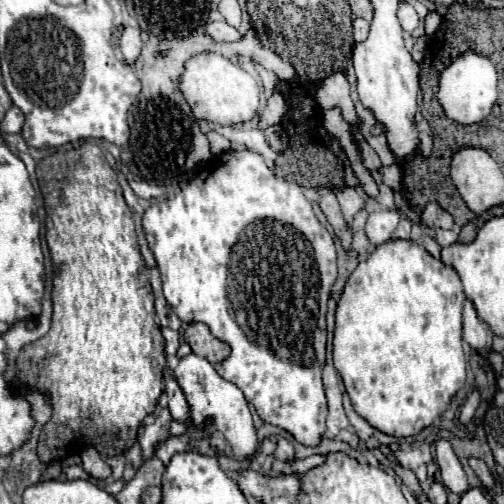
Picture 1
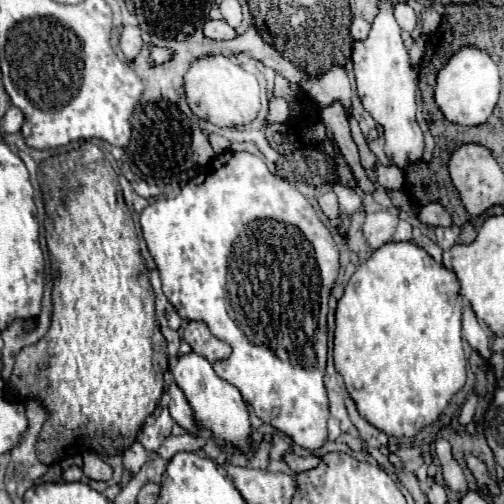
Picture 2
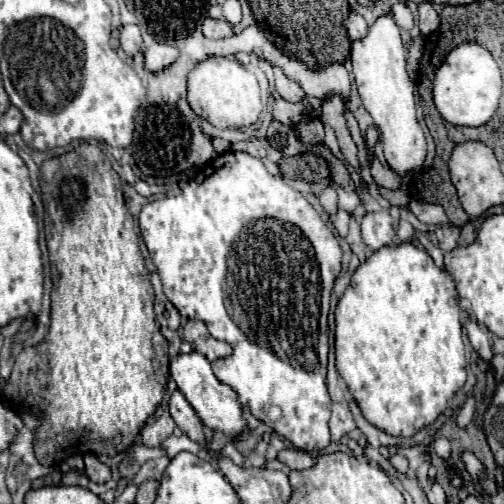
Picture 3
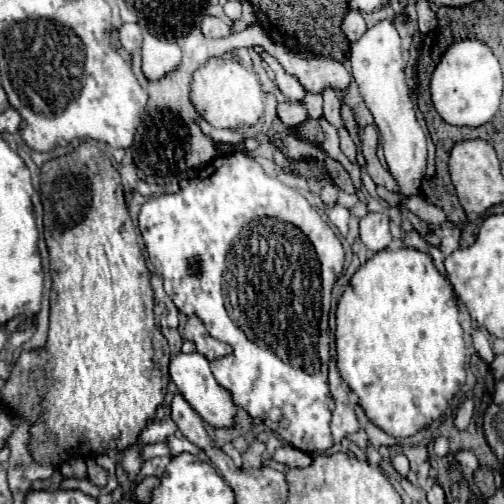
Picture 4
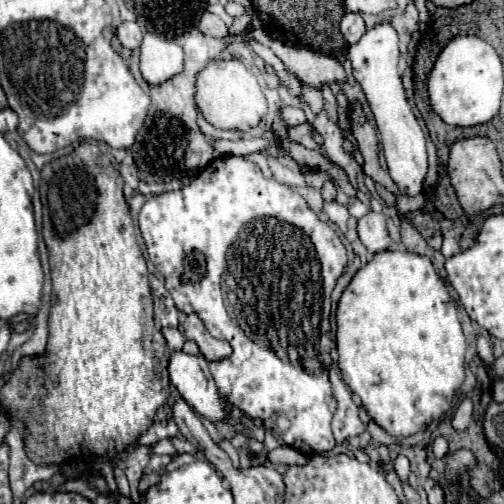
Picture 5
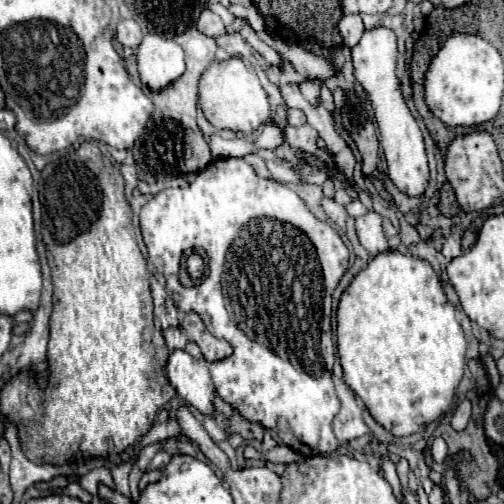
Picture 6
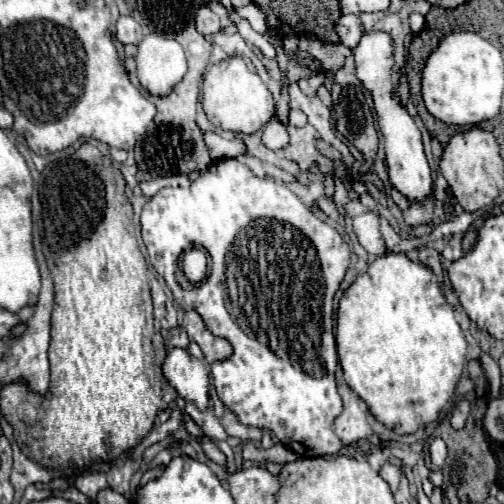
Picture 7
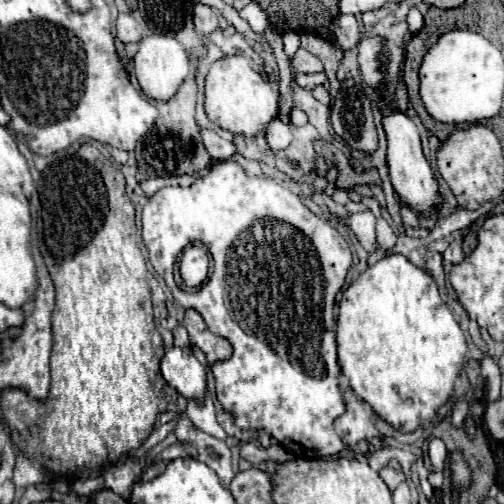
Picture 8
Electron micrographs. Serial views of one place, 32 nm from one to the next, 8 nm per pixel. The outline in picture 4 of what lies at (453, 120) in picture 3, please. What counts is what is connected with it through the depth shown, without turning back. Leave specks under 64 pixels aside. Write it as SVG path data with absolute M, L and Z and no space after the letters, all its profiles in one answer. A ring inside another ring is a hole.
M480 40L452 44L436 66L430 82L432 102L438 114L454 126L482 126L498 110L502 96L502 72L492 50Z

